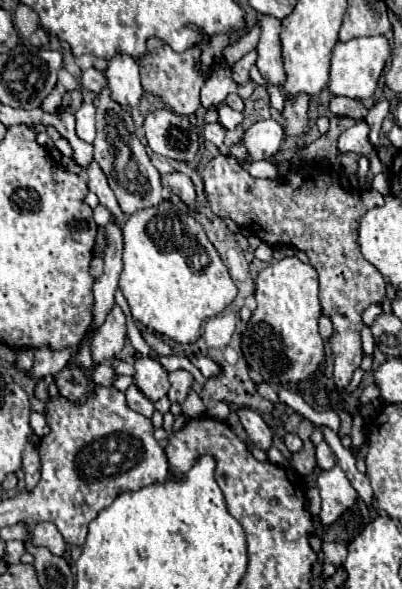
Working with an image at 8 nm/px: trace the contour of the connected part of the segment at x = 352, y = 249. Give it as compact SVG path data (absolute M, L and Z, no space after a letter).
M299 148L281 150L269 162L279 168L277 180L253 178L235 158L219 154L201 172L205 196L215 216L231 218L271 246L293 246L309 256L311 266L319 274L321 308L333 322L333 384L341 388L349 384L353 370L361 364L361 314L367 306L385 300L385 280L381 272L363 258L357 244L359 220L371 208L383 205L384 196L374 189L345 190L333 166L311 166L303 162Z

